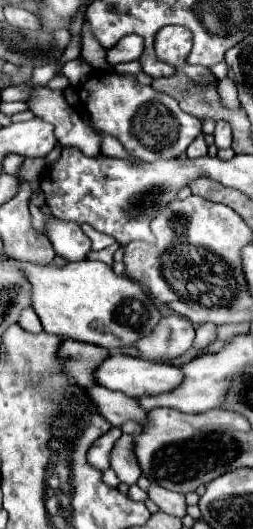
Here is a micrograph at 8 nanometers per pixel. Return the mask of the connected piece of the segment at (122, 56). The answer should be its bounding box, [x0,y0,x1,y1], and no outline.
[107,36,143,64]

